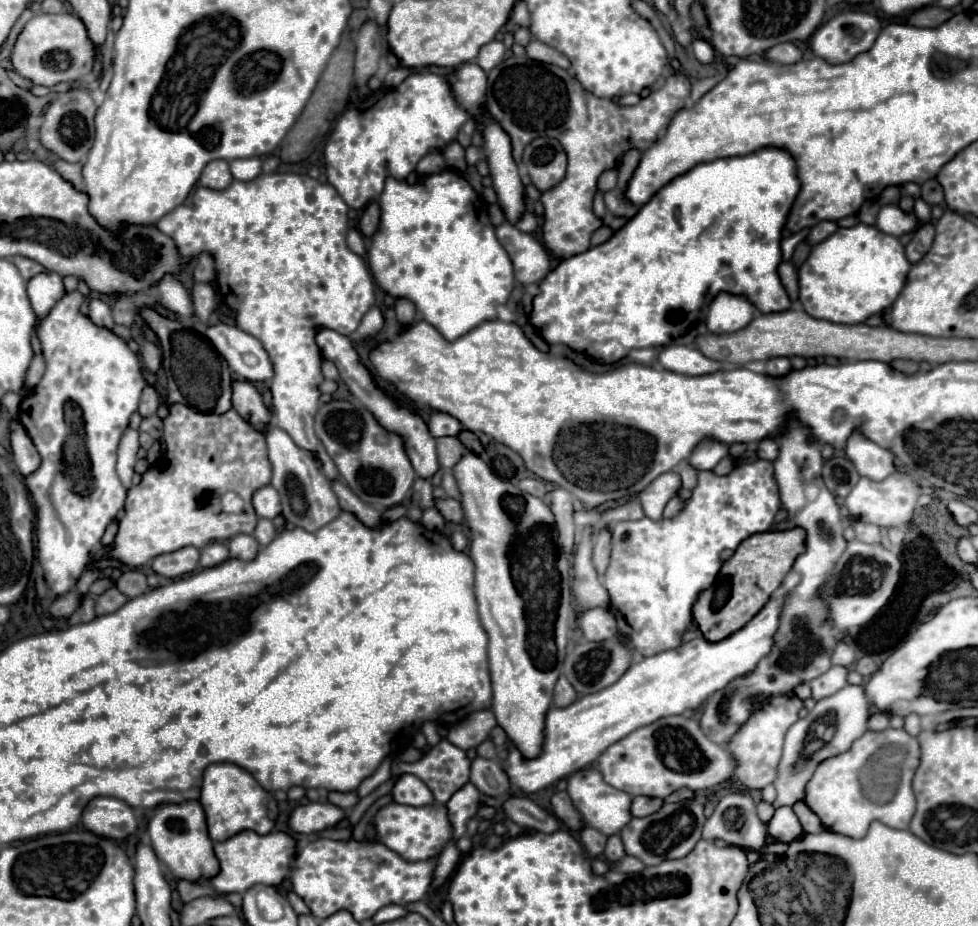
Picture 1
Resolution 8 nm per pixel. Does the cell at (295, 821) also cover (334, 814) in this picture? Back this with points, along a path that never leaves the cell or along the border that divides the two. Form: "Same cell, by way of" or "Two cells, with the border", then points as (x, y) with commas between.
Same cell, by way of (308, 816), (323, 808)

